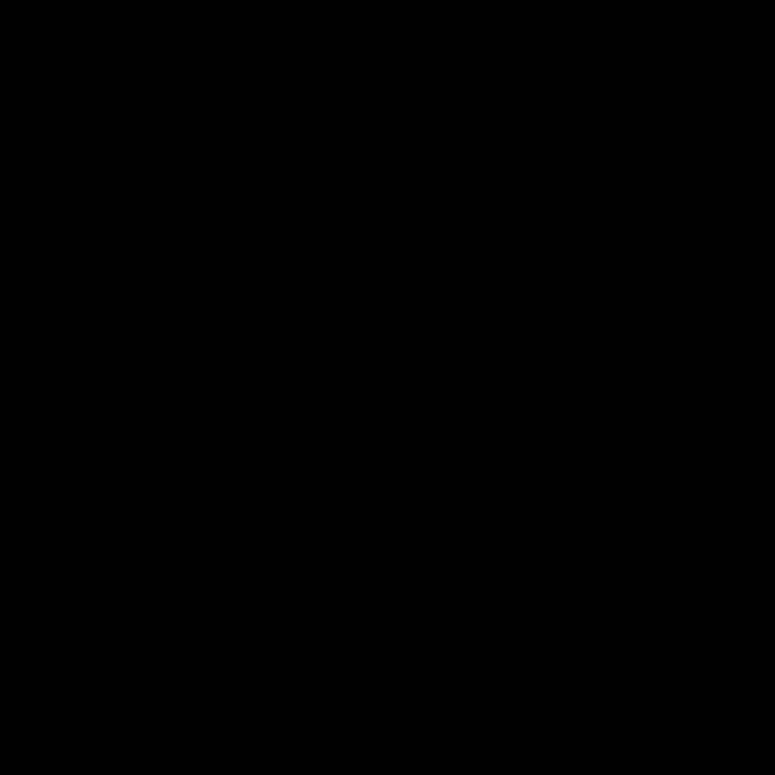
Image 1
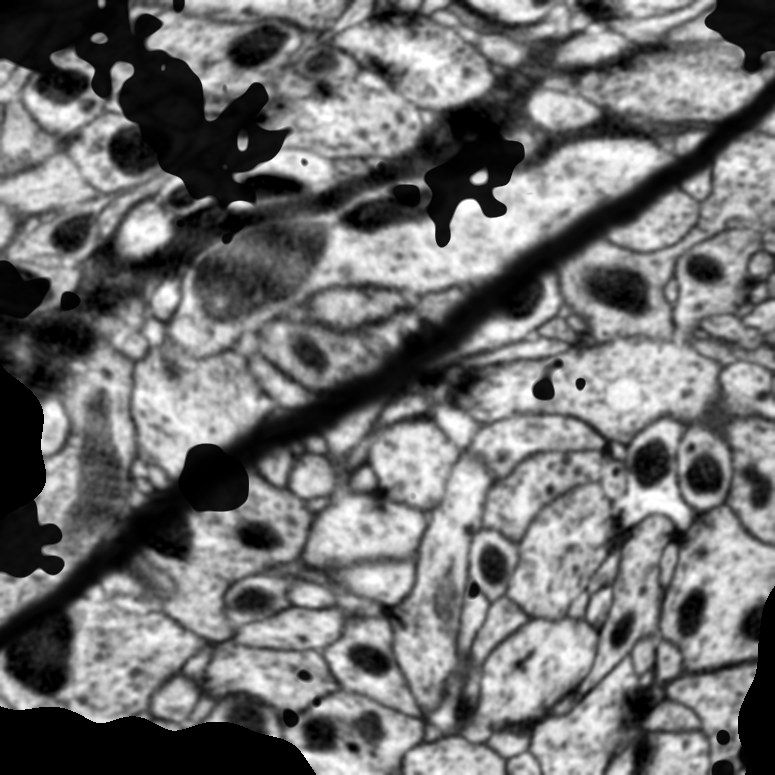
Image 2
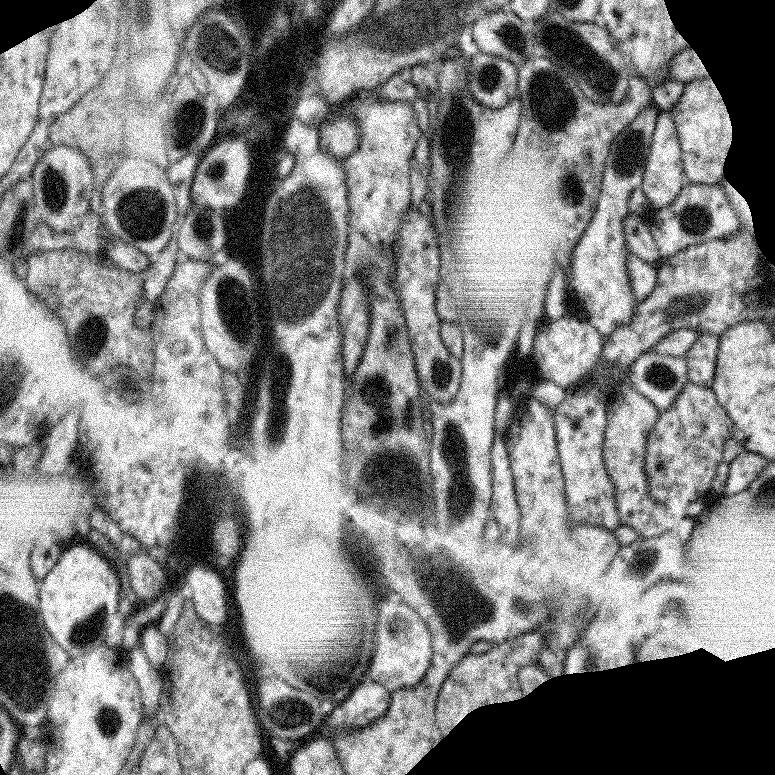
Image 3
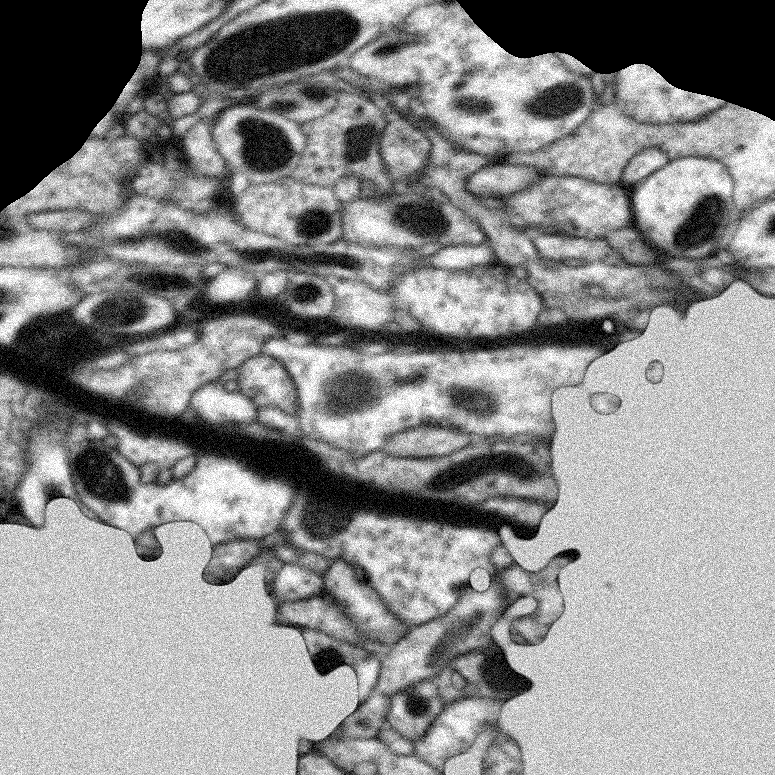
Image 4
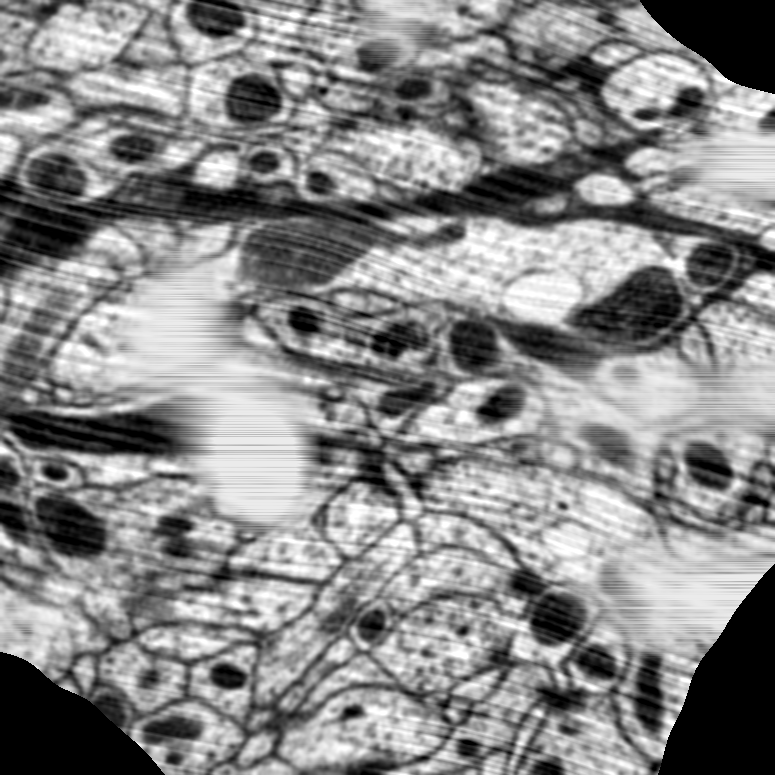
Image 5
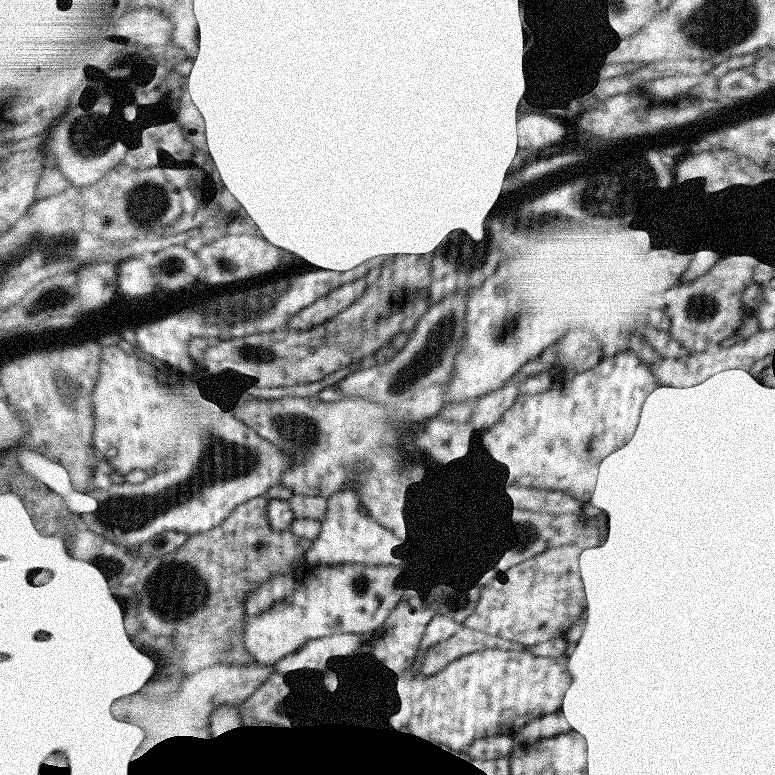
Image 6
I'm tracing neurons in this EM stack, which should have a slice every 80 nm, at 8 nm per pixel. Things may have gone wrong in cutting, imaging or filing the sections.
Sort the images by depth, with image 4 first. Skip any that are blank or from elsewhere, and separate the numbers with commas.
4, 6, 5, 2, 3

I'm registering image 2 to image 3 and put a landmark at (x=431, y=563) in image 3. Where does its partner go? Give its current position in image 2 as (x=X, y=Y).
(x=576, y=272)

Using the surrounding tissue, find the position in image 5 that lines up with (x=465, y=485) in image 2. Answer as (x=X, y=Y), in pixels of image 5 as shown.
(x=383, y=558)

